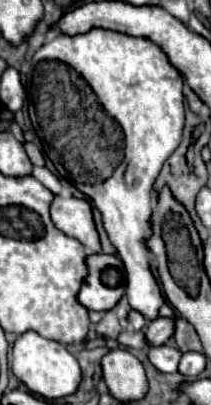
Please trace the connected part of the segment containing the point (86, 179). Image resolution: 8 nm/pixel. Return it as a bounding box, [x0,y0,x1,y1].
[27,28,185,320]

